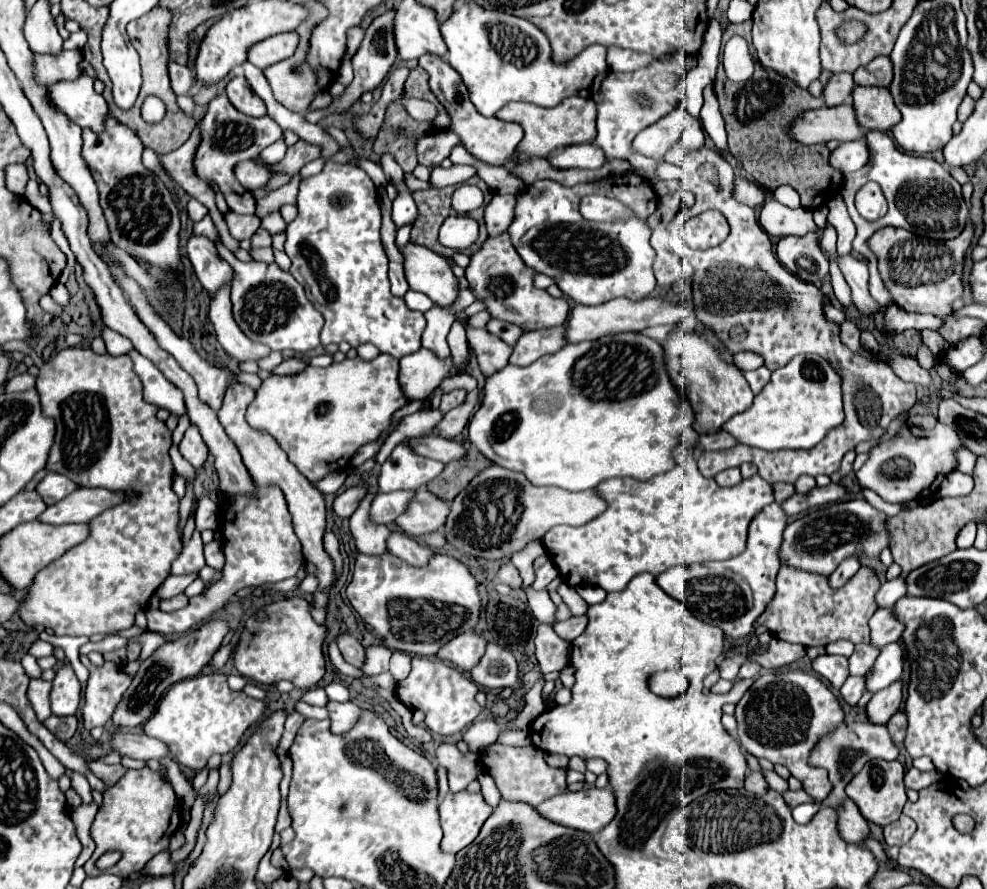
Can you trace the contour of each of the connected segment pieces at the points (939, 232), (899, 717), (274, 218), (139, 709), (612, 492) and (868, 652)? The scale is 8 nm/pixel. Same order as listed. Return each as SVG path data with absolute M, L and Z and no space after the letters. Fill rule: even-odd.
M867 131L865 137L867 137L867 145L871 149L869 163L861 171L845 175L841 195L847 203L847 209L849 209L849 215L851 215L853 223L857 227L857 235L853 239L853 249L869 259L869 291L881 305L889 307L889 305L893 305L891 293L887 293L887 289L883 287L883 281L879 277L877 257L869 251L869 245L867 245L869 237L875 231L879 231L881 227L893 225L893 227L903 227L903 229L907 229L911 233L917 233L917 235L923 235L923 237L931 237L931 239L953 239L963 231L969 211L967 211L967 205L965 205L963 195L961 195L961 185L951 177L951 173L947 171L945 165L941 165L933 159L911 157L911 155L903 153L899 147L895 147L891 137L883 131ZM867 181L877 181L881 185L883 193L885 193L887 203L889 203L887 217L877 219L873 223L863 223L863 217L853 207L855 193Z
M897 711L889 723L887 723L887 729L891 733L891 739L895 743L903 743L903 737L905 737L905 729L907 729L907 715L903 711Z
M275 211L275 213L269 213L267 217L261 217L261 227L267 229L271 235L275 235L275 233L279 233L279 231L285 231L287 223L283 221L281 213Z
M213 619L201 627L197 627L195 631L187 631L185 637L173 639L163 643L149 659L145 659L137 671L137 675L133 677L127 693L123 695L117 711L113 713L113 723L117 727L137 727L143 725L155 711L155 703L159 701L159 697L163 695L163 691L177 683L183 681L187 677L195 677L203 671L203 667L209 663L209 659L213 657L213 653L221 647L223 637L229 633L229 625L225 619Z
M679 445L675 449L675 461L677 465L671 471L655 475L647 481L635 481L633 477L617 477L599 483L597 489L609 503L605 513L581 527L557 525L545 533L545 549L567 585L595 585L605 591L621 591L637 573L647 571L657 577L659 573L675 565L731 559L745 549L749 521L755 513L759 513L765 505L773 501L773 487L759 475L743 479L735 487L719 487L715 479L705 479L699 473L695 455L685 445Z
M871 643L855 645L855 653L849 657L849 673L851 675L867 675L877 659L877 653L881 649L875 649Z

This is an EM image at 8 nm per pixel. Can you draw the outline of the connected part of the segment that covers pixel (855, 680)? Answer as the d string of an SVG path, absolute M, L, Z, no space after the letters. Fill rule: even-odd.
M849 677L841 687L841 695L849 705L857 705L863 693L865 693L865 677Z

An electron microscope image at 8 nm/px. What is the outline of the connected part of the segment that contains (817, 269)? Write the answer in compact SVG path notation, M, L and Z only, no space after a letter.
M807 233L803 237L781 237L775 251L783 267L801 281L817 285L829 275L829 261L819 249L817 233Z

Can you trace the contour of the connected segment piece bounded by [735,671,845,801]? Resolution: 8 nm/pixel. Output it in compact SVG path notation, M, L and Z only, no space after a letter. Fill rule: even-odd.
M769 671L763 677L757 677L751 689L737 703L735 719L739 741L747 753L757 759L767 759L773 765L787 767L815 801L823 801L829 795L831 783L827 771L811 767L809 755L823 735L833 733L843 725L845 713L821 679L803 671Z

